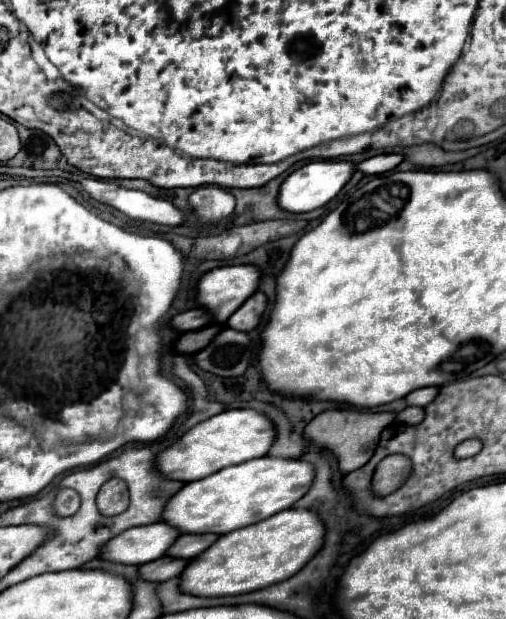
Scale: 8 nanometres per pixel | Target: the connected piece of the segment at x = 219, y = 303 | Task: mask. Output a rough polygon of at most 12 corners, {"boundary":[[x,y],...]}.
{"boundary":[[229,265],[205,273],[197,301],[215,323],[259,291],[257,265]]}

